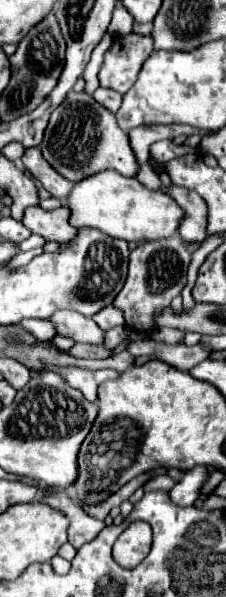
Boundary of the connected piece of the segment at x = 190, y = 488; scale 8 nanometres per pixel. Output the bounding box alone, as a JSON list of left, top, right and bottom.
[170,467,208,507]

